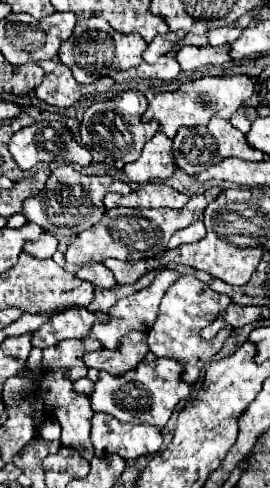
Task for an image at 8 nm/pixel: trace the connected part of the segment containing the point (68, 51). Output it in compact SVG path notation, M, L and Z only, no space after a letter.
M91 17L91 19L77 19L77 27L73 35L65 43L61 43L59 59L73 71L73 77L77 79L77 83L89 85L95 79L109 75L109 71L113 69L139 67L143 63L145 49L147 49L147 43L145 39L141 39L141 35L135 35L135 33L123 35L113 27L109 27L105 19Z

